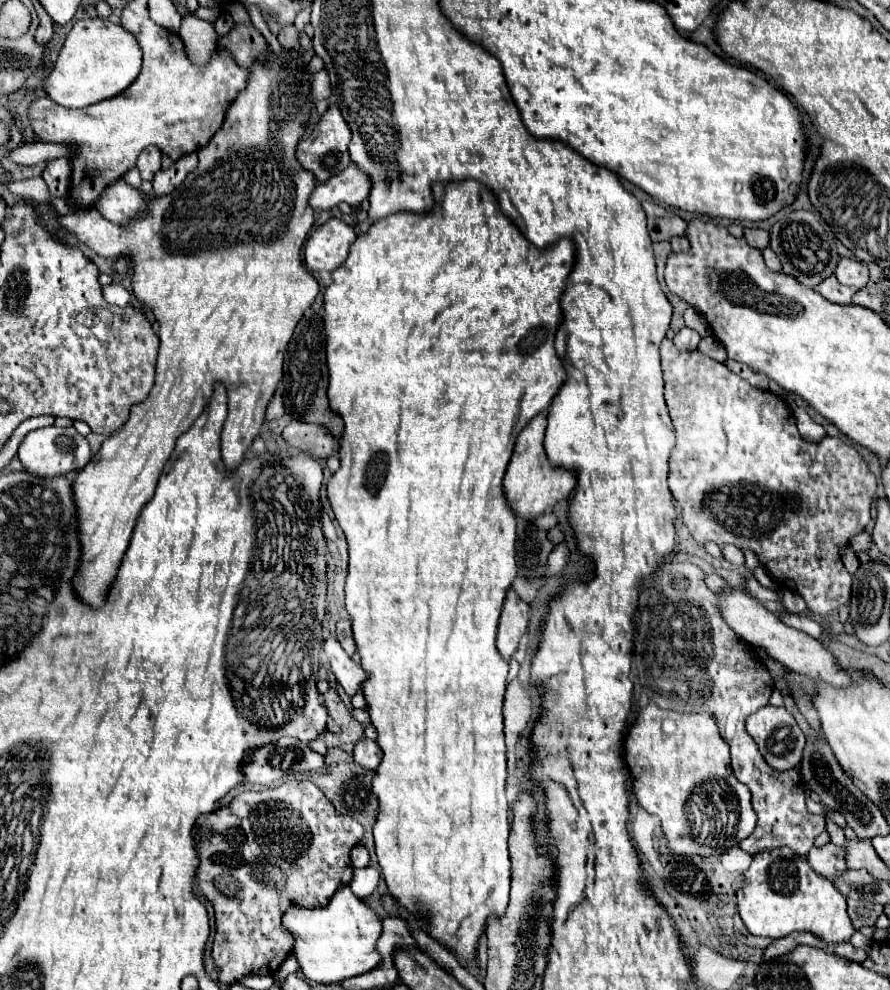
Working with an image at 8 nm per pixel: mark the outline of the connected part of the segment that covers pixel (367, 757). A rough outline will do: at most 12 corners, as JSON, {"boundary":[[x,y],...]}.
{"boundary":[[360,739],[352,751],[364,769],[380,765],[380,747]]}

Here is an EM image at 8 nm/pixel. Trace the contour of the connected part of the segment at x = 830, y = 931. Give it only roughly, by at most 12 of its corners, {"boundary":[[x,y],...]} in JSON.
{"boundary":[[788,847],[736,891],[752,935],[854,933],[844,895]]}

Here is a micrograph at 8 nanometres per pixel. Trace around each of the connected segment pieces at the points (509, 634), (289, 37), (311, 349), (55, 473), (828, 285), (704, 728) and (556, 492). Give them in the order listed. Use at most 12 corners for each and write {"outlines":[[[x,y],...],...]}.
{"outlines":[[[508,591],[496,647],[510,661],[528,629],[530,609]],[[294,25],[278,37],[284,49],[294,49],[300,35]],[[322,317],[302,319],[284,355],[280,395],[294,421],[340,439],[326,397]],[[74,427],[30,431],[18,449],[24,471],[66,477],[90,461]],[[836,277],[824,279],[816,291],[832,303],[852,303],[856,287]],[[648,703],[626,735],[668,849],[720,855],[756,823],[708,713]],[[546,413],[518,435],[504,475],[516,517],[570,497],[576,479],[544,453]]]}

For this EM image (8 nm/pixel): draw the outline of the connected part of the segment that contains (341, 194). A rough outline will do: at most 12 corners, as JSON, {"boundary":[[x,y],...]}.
{"boundary":[[350,165],[316,185],[308,203],[330,211],[368,197],[368,177]]}

